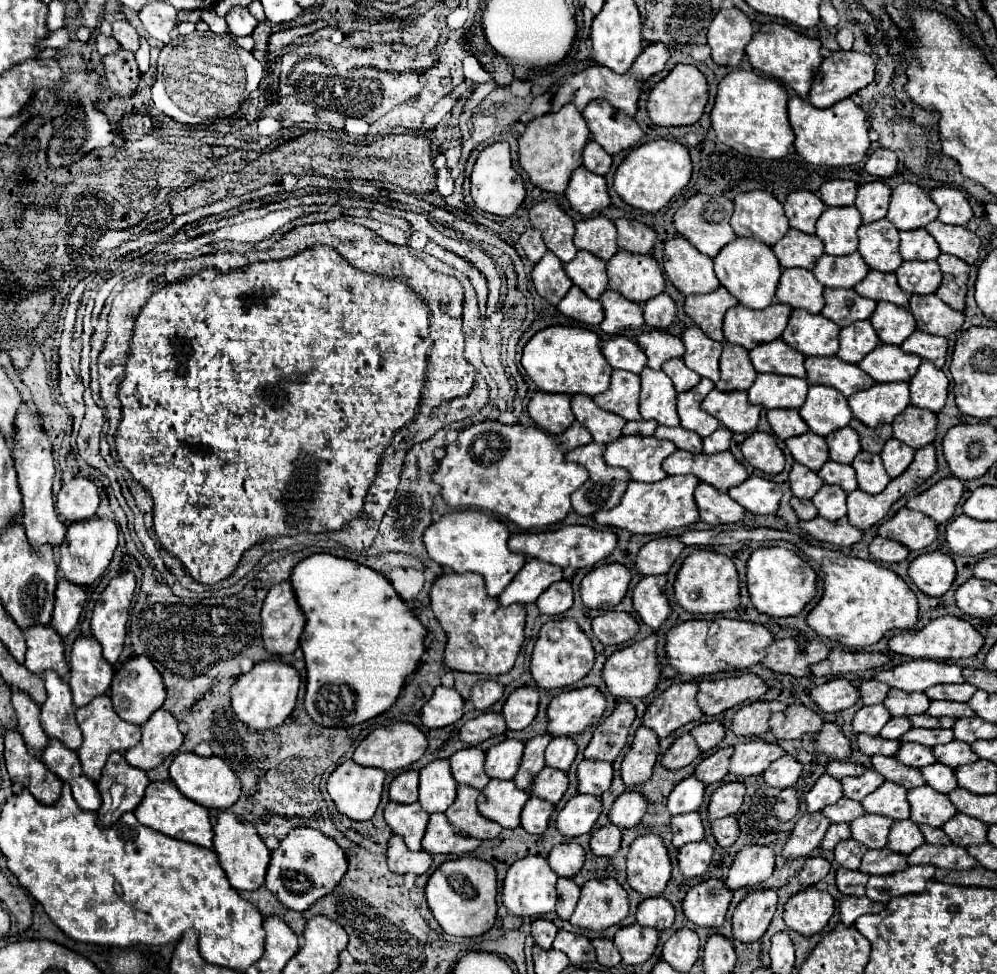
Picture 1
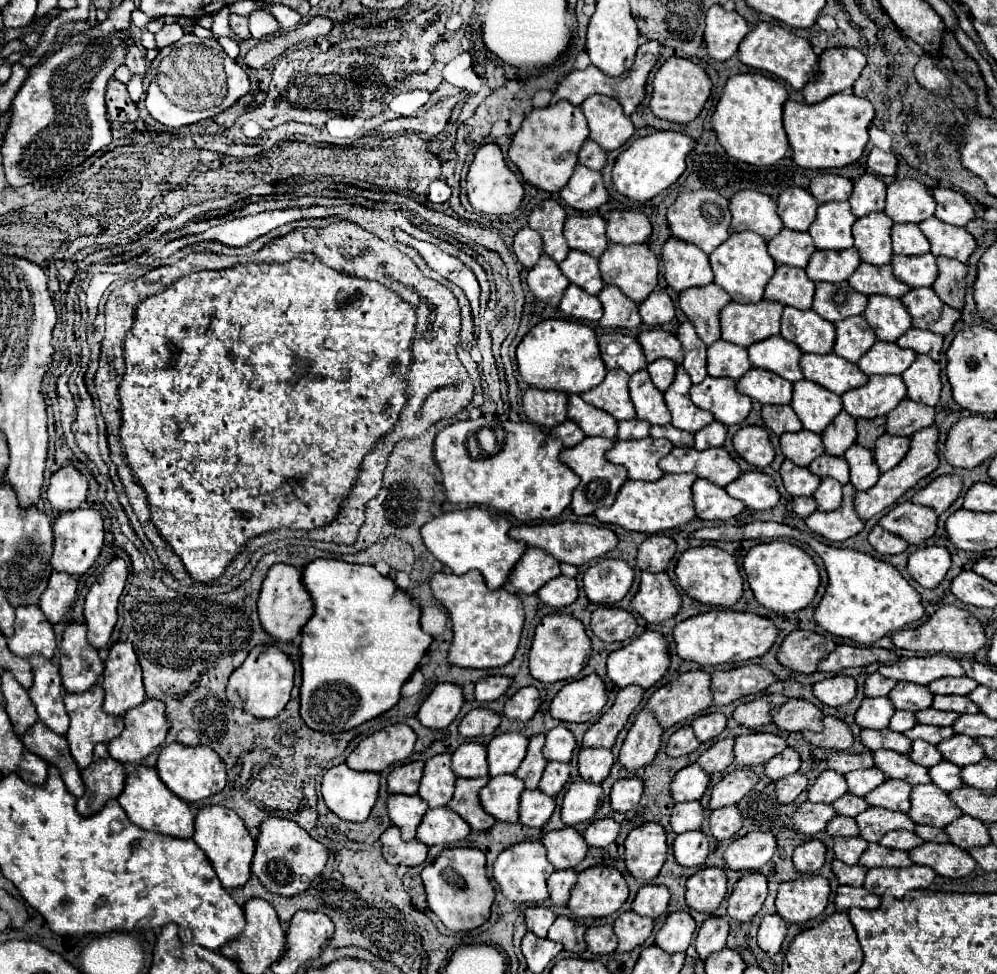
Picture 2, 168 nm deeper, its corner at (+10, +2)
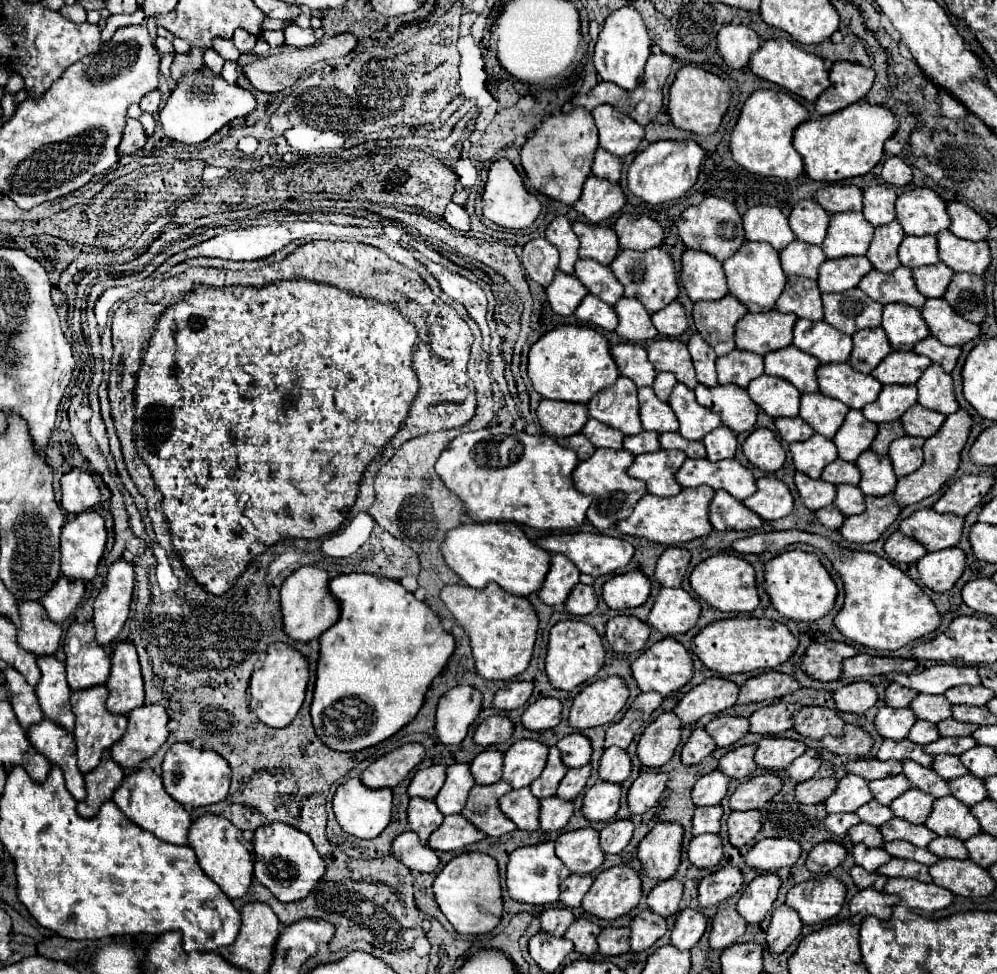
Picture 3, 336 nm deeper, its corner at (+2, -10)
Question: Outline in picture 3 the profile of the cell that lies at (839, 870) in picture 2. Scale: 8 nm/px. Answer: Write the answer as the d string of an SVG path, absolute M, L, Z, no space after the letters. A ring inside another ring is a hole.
M854 866L854 868L850 870L850 874L852 874L852 878L854 878L854 882L858 884L860 890L862 890L862 888L868 888L868 886L872 886L872 888L876 888L876 890L884 890L884 884L888 882L886 876L880 876L880 874L876 874L876 872L866 872L866 870L860 868L860 866Z

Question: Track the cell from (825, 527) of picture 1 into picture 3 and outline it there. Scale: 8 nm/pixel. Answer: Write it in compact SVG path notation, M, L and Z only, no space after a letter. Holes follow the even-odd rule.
M886 494L884 498L866 496L866 510L862 514L848 516L840 528L840 534L848 542L874 542L898 518L900 510L902 508L894 502L894 494Z

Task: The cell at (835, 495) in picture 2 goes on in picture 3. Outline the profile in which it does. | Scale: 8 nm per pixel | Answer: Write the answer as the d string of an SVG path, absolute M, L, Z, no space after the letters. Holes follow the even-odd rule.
M840 484L838 486L838 494L834 500L834 506L844 514L844 516L852 516L852 514L862 514L864 512L864 492L858 486L848 486L848 484Z

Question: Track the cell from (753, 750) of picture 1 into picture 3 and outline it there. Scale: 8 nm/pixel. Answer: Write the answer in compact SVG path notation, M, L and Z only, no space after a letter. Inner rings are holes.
M762 738L756 750L756 764L770 770L786 770L798 756L806 752L804 742L792 738Z

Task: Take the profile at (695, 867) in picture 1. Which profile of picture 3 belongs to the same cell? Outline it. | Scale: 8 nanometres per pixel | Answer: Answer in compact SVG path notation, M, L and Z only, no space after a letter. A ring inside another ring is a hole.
M702 834L702 836L694 836L690 842L690 850L688 850L688 858L696 868L712 868L716 866L722 856L722 838L718 834Z

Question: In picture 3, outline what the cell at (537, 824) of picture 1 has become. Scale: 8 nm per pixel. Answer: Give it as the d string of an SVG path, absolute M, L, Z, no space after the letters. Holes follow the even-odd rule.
M558 796L544 798L540 804L540 826L544 832L562 830L574 814L574 802L562 800Z

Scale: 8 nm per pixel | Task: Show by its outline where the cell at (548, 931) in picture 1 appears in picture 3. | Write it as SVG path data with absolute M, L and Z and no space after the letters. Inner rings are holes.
M548 908L540 916L542 930L548 930L552 936L564 936L568 926L574 922L574 914L568 908Z

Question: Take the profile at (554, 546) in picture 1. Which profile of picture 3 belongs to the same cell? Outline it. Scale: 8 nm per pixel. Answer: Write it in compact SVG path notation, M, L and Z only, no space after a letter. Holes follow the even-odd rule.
M576 532L576 534L548 534L548 536L542 536L538 540L538 546L548 550L548 552L560 552L564 556L568 556L580 572L584 574L590 574L594 578L598 576L604 576L604 574L612 574L620 568L624 568L632 554L634 554L634 546L626 540L620 540L620 538L612 538L612 536L606 536L606 534L592 534L592 532Z

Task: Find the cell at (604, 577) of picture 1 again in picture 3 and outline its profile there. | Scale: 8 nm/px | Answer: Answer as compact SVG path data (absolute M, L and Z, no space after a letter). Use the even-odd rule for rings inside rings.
M626 572L612 576L604 584L604 600L614 610L642 606L650 596L650 580L642 572Z

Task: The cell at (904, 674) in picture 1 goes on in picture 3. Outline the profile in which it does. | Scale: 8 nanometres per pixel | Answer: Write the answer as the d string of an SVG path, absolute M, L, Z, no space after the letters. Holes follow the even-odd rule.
M936 664L924 672L910 674L910 688L922 694L944 694L948 688L960 684L980 684L976 666L952 666Z

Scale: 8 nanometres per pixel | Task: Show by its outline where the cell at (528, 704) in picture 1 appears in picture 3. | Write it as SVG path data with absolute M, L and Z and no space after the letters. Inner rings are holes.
M540 698L526 708L522 714L522 724L530 730L556 728L562 720L562 702L556 698Z

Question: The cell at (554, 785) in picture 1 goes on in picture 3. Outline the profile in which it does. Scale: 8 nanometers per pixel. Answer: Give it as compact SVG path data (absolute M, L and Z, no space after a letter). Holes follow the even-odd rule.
M590 764L584 766L584 768L572 768L572 770L568 770L568 774L564 776L564 780L558 786L556 796L564 798L564 800L574 800L584 790L584 786L586 786L586 782L590 778L590 770L592 770Z

